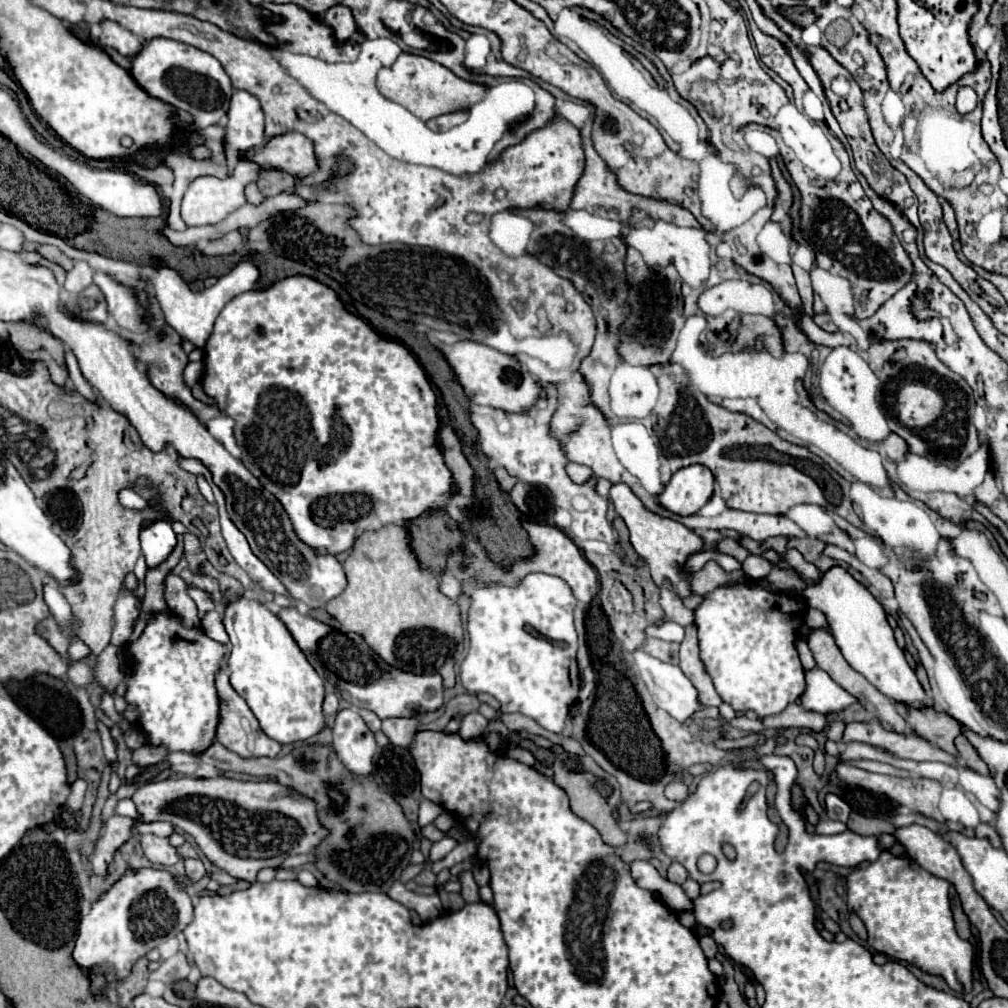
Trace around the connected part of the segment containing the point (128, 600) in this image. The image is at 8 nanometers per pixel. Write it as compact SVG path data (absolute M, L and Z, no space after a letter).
M121 591L115 603L115 627L113 627L113 637L111 643L119 649L125 647L125 643L131 637L133 631L133 621L137 619L139 609L137 609L137 599L131 595L131 591Z

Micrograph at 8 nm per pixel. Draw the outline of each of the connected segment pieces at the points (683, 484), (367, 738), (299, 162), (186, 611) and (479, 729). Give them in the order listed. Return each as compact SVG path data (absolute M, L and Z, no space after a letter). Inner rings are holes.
M689 465L671 477L659 503L677 515L693 515L711 499L713 483L715 477L705 465Z
M347 707L337 711L333 723L333 747L345 767L353 773L371 773L371 759L375 755L375 735L357 713L357 709Z
M283 133L271 137L261 147L241 153L243 159L257 163L265 171L283 171L297 179L317 171L317 155L313 141L303 133Z
M170 573L165 579L166 590L164 598L171 611L181 618L183 625L199 627L201 621L197 617L197 607L187 591L185 583L178 575Z
M477 711L467 713L467 715L463 717L463 723L461 723L459 733L461 733L461 737L463 737L463 739L479 737L479 735L483 735L483 733L485 733L487 723L489 723L489 721L487 721L481 713L477 713Z

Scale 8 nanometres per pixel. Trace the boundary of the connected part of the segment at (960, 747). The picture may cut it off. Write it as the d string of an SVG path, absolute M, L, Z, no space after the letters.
M959 735L955 739L955 745L957 745L957 751L959 751L959 757L963 759L963 763L969 769L973 769L973 771L977 771L981 775L993 775L993 773L989 773L989 767L985 765L985 761L981 761L977 749L973 749L973 745L969 743L969 739L965 735Z

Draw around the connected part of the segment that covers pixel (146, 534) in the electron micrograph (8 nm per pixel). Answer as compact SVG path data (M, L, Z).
M151 521L141 529L141 549L149 567L157 567L173 551L177 539L173 529L165 521Z

